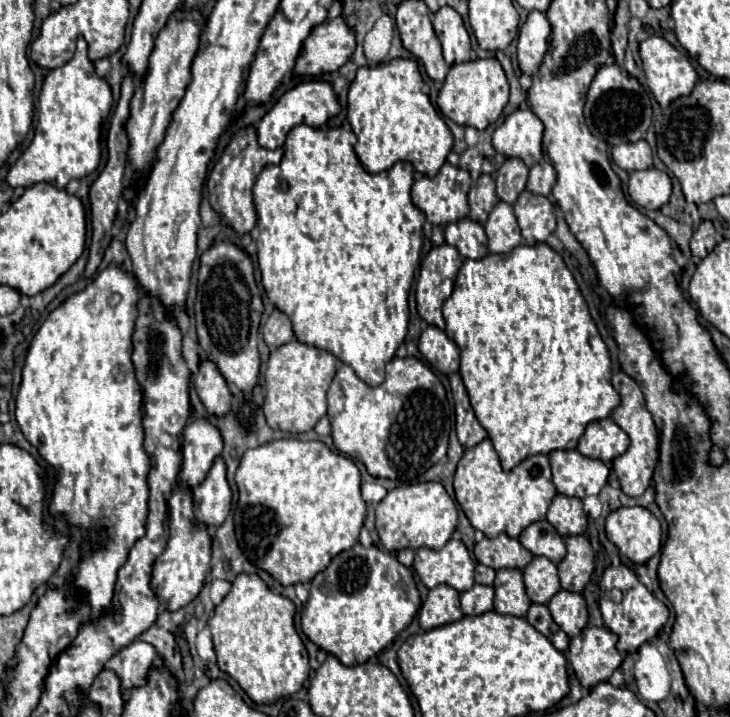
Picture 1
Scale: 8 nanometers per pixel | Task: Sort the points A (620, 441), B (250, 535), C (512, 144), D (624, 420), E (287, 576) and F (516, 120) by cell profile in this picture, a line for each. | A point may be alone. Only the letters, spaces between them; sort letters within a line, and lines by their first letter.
A
B E
C F
D

